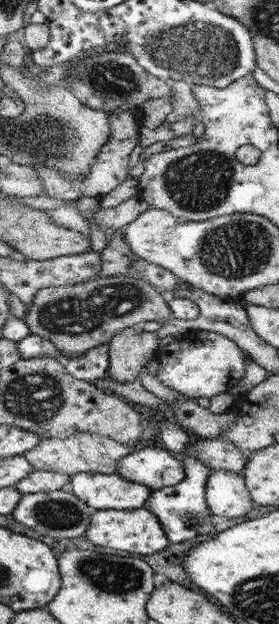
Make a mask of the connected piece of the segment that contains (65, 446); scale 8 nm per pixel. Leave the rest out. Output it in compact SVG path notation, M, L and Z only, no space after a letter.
M83 431L67 439L43 439L39 445L32 447L27 454L23 454L23 458L29 461L35 470L64 472L71 477L82 472L112 475L120 470L125 457L132 452L130 445L119 443L115 439L97 433Z

